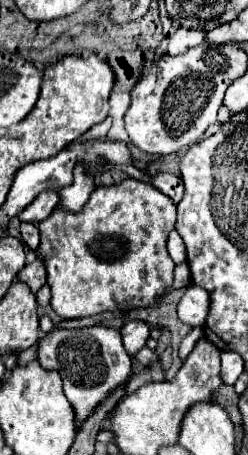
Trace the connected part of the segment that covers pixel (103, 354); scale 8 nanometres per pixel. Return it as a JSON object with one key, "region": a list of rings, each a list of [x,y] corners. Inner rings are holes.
{"region":[[[104,325],[82,329],[54,329],[38,341],[38,361],[44,369],[56,369],[64,381],[64,393],[72,395],[76,421],[82,423],[120,383],[130,377],[132,357],[122,345],[118,329]]]}

